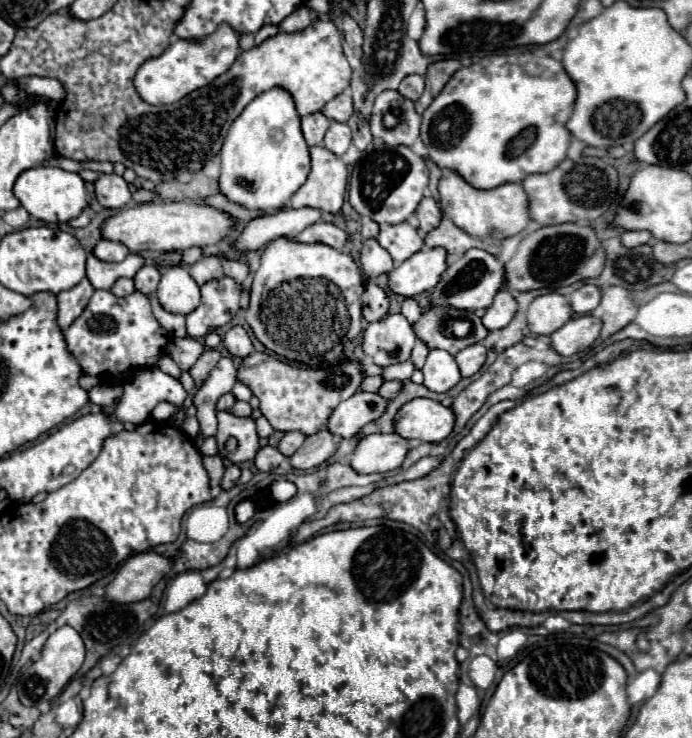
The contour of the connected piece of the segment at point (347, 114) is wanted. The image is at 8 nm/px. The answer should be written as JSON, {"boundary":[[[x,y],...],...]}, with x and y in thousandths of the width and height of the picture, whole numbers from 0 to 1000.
{"boundary":[[[490,127],[478,138],[473,138],[464,149],[473,160],[487,163],[487,165],[501,165],[510,154],[510,136],[504,127]]]}

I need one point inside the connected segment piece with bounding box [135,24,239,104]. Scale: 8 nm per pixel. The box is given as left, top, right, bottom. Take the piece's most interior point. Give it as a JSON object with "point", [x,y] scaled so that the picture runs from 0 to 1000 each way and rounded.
{"point":[267,89]}

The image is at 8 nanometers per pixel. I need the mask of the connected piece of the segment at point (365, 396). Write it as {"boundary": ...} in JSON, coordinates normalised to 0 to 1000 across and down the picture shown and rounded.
{"boundary":[[[516,531],[481,556],[473,583],[493,593],[510,593],[530,572],[545,569],[556,558],[556,550],[559,542],[548,534]]]}

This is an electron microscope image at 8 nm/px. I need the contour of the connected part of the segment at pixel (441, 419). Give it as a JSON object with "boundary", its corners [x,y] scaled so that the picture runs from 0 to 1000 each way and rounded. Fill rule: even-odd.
{"boundary":[[[600,539],[571,561],[571,588],[591,599],[637,599],[655,583],[658,564],[652,553],[620,542]]]}

